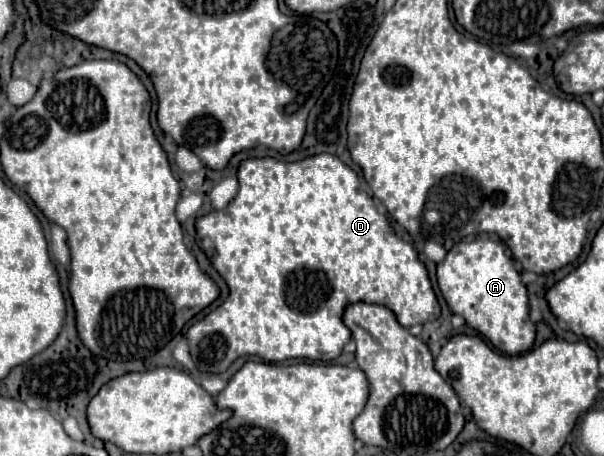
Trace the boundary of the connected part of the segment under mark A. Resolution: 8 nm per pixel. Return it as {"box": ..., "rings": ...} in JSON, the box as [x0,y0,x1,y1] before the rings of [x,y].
{"box":[437,240,535,354],"rings":[[[473,240],[473,242],[459,242],[455,244],[445,260],[437,264],[437,284],[441,288],[441,294],[453,314],[459,314],[465,318],[465,322],[481,332],[499,352],[503,354],[523,354],[531,350],[535,342],[535,324],[529,320],[529,302],[527,302],[527,290],[521,284],[521,276],[515,270],[513,262],[505,256],[503,244],[495,240]]]}

